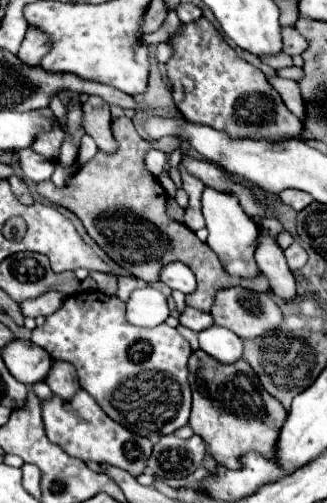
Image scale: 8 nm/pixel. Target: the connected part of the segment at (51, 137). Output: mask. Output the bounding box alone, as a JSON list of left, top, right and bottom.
[33,130,63,162]

